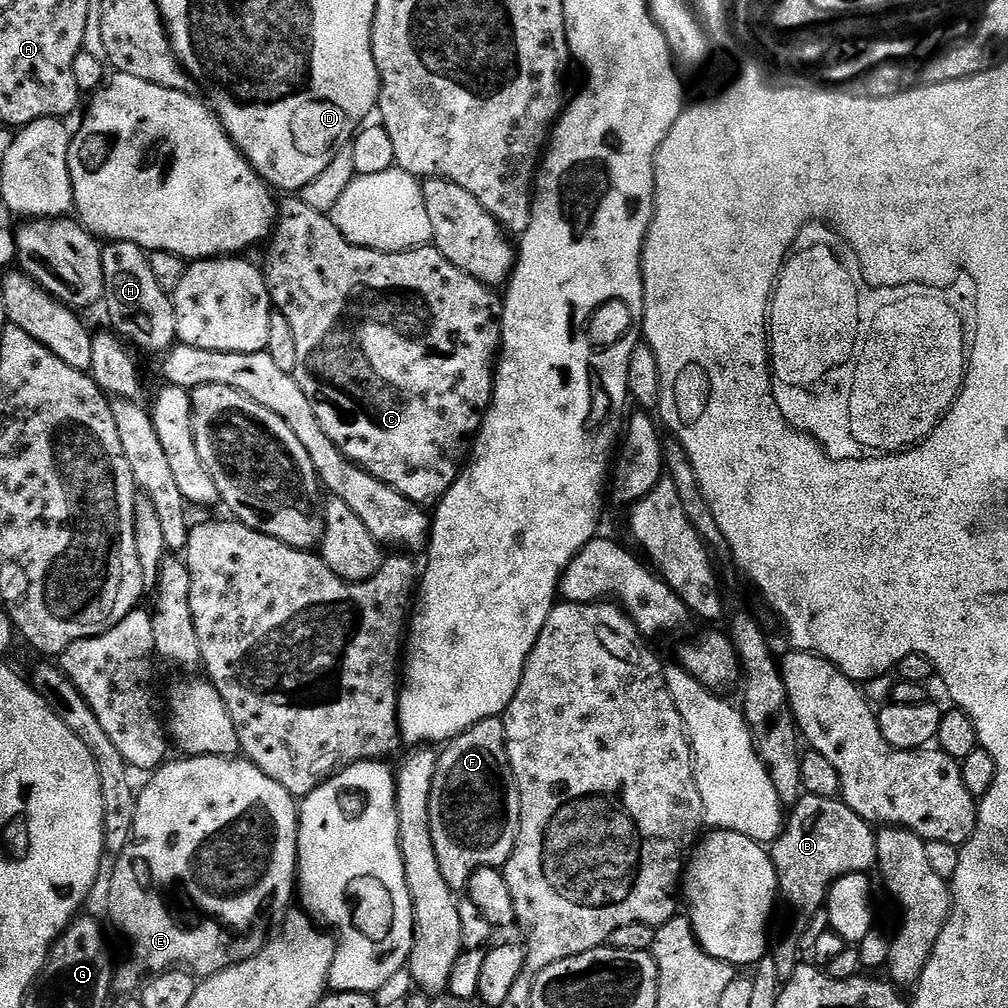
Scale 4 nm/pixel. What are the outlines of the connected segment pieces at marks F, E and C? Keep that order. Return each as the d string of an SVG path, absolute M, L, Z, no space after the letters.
M491 716L474 726L470 726L455 740L447 741L446 747L440 752L438 770L434 774L434 790L430 790L430 834L434 838L434 854L438 854L438 866L442 866L442 878L454 890L464 890L468 887L468 879L474 870L483 868L503 869L516 845L516 835L520 825L520 795L516 789L516 779L512 777L512 770L508 766L508 749L504 743L504 722L501 717Z
M190 756L169 759L147 777L148 785L140 788L137 795L137 813L134 815L132 837L128 845L115 857L112 877L108 880L108 912L112 915L112 924L124 935L124 944L128 947L128 957L119 961L114 972L114 988L120 994L132 994L143 985L149 976L168 969L183 966L197 977L213 976L238 962L246 962L261 952L270 939L268 923L272 912L283 913L298 888L298 800L283 786L278 786L274 778L266 778L258 766L249 760L236 756Z
M284 198L279 201L276 223L267 241L267 248L268 257L262 263L262 271L268 296L272 299L273 309L281 312L286 322L290 322L294 347L298 350L298 366L294 375L298 386L302 386L302 394L306 394L314 415L318 417L318 426L322 426L326 438L330 438L330 442L334 442L334 446L338 446L341 454L353 464L386 482L410 502L421 506L435 505L460 476L480 425L484 423L488 405L492 402L494 365L502 347L501 313L498 311L502 304L501 297L495 296L492 293L495 291L489 285L478 282L478 278L470 278L470 274L458 270L458 266L451 264L434 246L410 248L406 252L379 252L351 244L338 230L338 226L334 226L331 215L314 210L314 206L306 206L302 198Z

